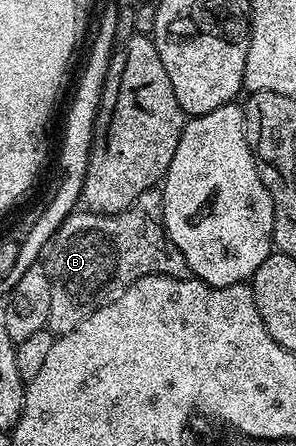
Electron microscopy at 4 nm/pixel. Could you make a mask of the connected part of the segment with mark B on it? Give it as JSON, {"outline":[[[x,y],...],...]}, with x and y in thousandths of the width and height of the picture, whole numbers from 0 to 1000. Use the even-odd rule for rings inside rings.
{"outline":[[[537,419],[463,437],[453,455],[405,478],[257,473],[233,480],[169,536],[152,592],[179,666],[159,738],[189,751],[247,742],[314,697],[463,635],[463,626],[503,617],[622,626],[649,619],[625,572],[598,563],[551,504],[551,428]]]}

